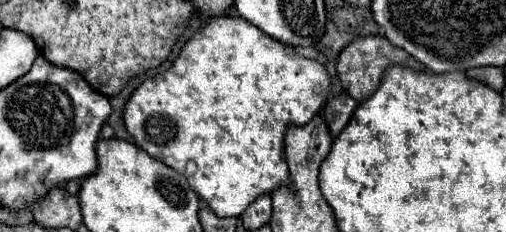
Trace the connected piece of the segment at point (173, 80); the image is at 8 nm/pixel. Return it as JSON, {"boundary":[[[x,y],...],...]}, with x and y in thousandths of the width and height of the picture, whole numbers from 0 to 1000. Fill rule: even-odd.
{"boundary":[[[433,69],[413,86],[362,198],[338,302],[287,345],[263,397],[243,517],[267,612],[306,690],[366,750],[374,802],[413,871],[429,931],[476,931],[504,853],[575,802],[559,612],[567,552],[603,543],[630,491],[650,422],[650,388],[650,310],[626,259],[591,241],[575,198],[532,164],[480,78]],[[374,707],[385,707],[381,750],[370,750]]]}

